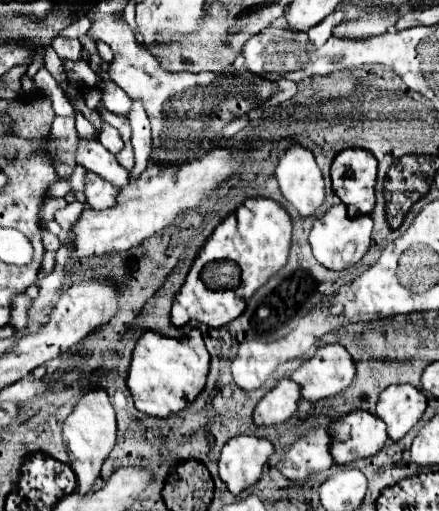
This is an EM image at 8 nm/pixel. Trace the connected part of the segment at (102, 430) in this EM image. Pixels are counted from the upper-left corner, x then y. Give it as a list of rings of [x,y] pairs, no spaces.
[[[94,389],[78,401],[74,411],[64,421],[64,445],[70,455],[70,467],[76,473],[76,491],[86,495],[92,489],[94,481],[100,477],[102,465],[116,445],[116,415],[104,389]]]

